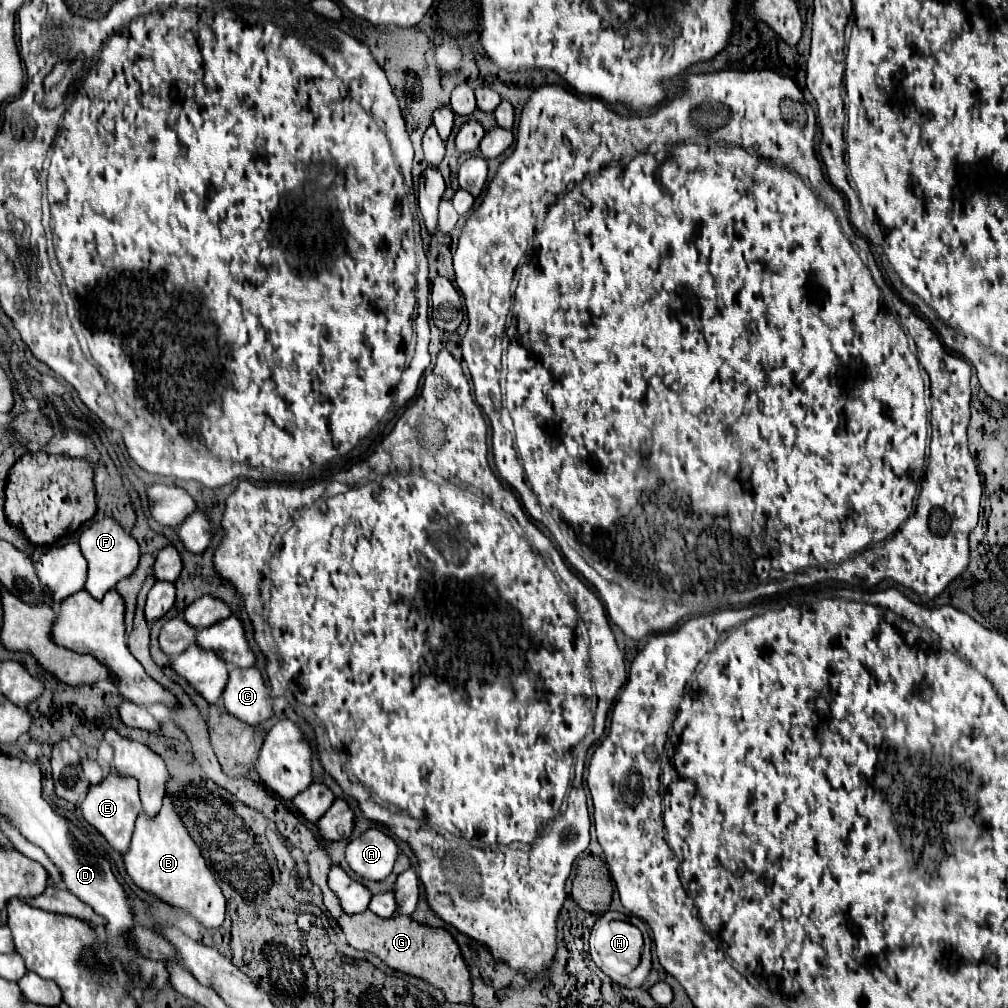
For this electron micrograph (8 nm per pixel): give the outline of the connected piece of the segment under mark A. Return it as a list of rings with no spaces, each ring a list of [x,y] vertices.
[[[376,826],[368,828],[364,834],[350,840],[346,848],[348,866],[356,874],[368,880],[386,878],[392,872],[398,854],[400,854],[400,848],[396,840],[386,830]]]

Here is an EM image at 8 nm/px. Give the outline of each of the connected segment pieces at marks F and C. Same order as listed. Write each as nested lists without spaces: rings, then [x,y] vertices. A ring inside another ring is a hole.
[[[102,518],[102,520],[94,522],[90,528],[86,528],[82,532],[78,544],[80,544],[80,550],[84,552],[84,556],[88,560],[88,580],[86,580],[84,588],[98,600],[110,588],[114,588],[118,580],[132,574],[138,566],[138,560],[140,560],[140,546],[136,542],[136,538],[130,536],[122,528],[122,524],[114,518]]]
[[[256,666],[230,668],[230,680],[222,694],[226,710],[246,724],[260,724],[274,716],[270,688]]]

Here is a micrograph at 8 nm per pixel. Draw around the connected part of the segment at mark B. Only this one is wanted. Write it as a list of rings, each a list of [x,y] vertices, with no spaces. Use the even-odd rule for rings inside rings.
[[[172,794],[164,796],[164,804],[156,816],[148,816],[140,812],[128,854],[124,856],[124,864],[130,878],[142,890],[160,896],[172,906],[188,910],[206,928],[218,928],[224,922],[226,898],[212,870],[208,868],[200,848],[188,834],[180,814],[176,812]]]

